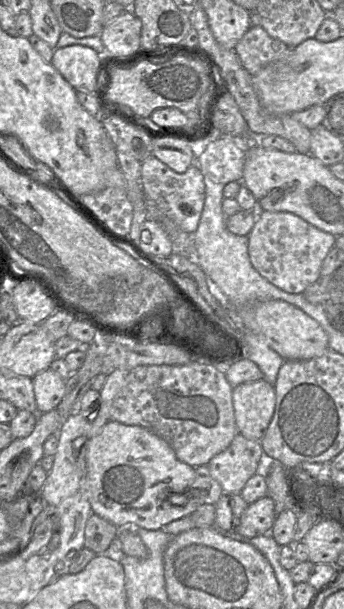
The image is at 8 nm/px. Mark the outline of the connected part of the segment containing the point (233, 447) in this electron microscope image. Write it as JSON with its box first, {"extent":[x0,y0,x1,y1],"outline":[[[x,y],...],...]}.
{"extent":[207,432,261,494],"outline":[[[238,432],[225,450],[210,459],[207,467],[210,476],[220,484],[223,494],[240,494],[248,479],[256,473],[261,456],[260,441],[249,440]]]}

